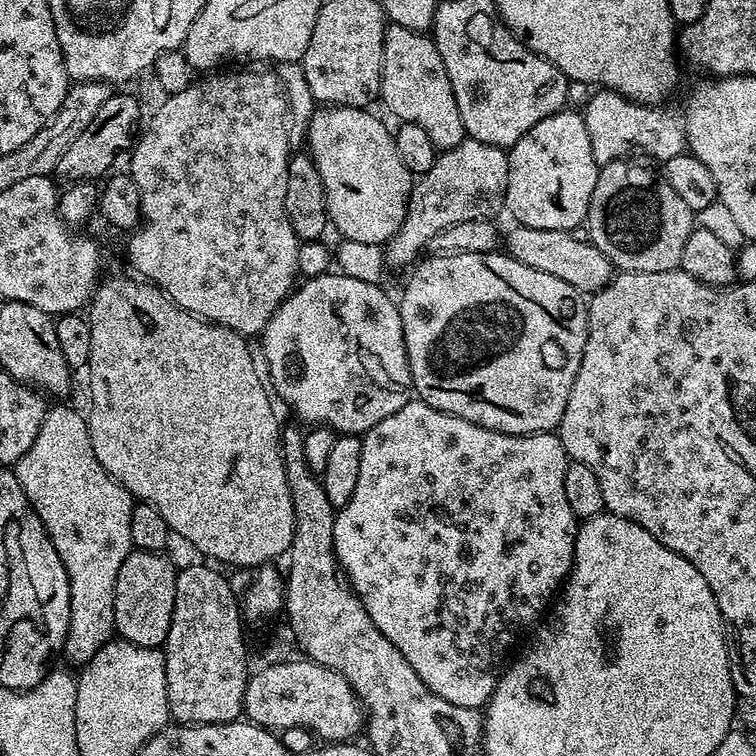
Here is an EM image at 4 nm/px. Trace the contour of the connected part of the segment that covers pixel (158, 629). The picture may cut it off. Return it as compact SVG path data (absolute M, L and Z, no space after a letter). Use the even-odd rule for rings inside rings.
M134 550L122 562L122 570L118 570L118 578L114 582L114 629L115 635L122 640L129 640L134 646L160 648L170 631L171 612L174 610L175 582L177 565L167 560L167 555L159 552L142 552Z

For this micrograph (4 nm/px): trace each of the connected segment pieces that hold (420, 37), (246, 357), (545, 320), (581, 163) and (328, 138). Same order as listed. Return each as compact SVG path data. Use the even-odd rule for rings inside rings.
M389 23L384 30L384 53L382 54L382 78L380 79L379 99L397 116L397 121L405 124L413 124L421 130L426 130L430 142L438 150L445 150L458 146L466 139L466 133L462 126L462 114L458 114L458 102L454 98L454 90L450 86L450 78L446 74L446 66L442 66L442 54L438 54L436 41L431 35L423 32L415 32Z
M105 275L97 283L86 308L86 319L90 326L90 358L86 375L88 375L88 396L92 399L92 405L86 408L86 419L90 446L94 446L94 458L102 462L102 470L106 470L110 478L118 481L124 487L124 491L131 494L139 503L154 506L154 510L158 510L158 514L166 518L169 529L175 535L177 532L190 547L197 548L204 556L209 556L204 558L220 566L233 564L236 568L251 568L251 570L263 565L271 565L279 556L281 559L292 545L296 525L294 502L290 498L284 456L280 452L282 424L276 421L276 412L272 409L274 400L266 387L265 377L258 364L256 369L256 364L252 361L252 352L248 349L249 341L226 326L211 324L200 316L182 310L151 282L133 278L131 275L107 276Z
M500 250L488 253L429 255L427 259L421 259L407 273L409 276L404 284L404 293L398 296L404 349L415 395L434 406L434 410L466 418L466 422L474 422L483 428L505 432L511 436L529 436L535 432L552 432L559 429L560 419L566 410L566 402L570 398L570 390L574 386L574 378L578 374L578 366L582 362L582 354L588 341L588 306L582 293L570 286L570 282L562 282L562 278L554 278L554 274L542 274L542 270L534 270Z
M579 111L555 112L550 118L542 118L538 126L530 126L518 142L507 149L508 177L504 208L513 216L516 224L525 224L538 230L562 230L570 232L572 228L583 225L588 218L590 198L598 182L600 168L590 146L590 134L586 131L586 122Z
M317 107L306 125L308 131L306 152L312 157L322 180L325 190L325 210L331 227L336 227L341 232L339 235L345 240L383 246L406 218L414 177L406 170L406 166L402 166L402 158L398 158L395 135L390 128L388 132L387 126L370 113L371 111L363 108Z

